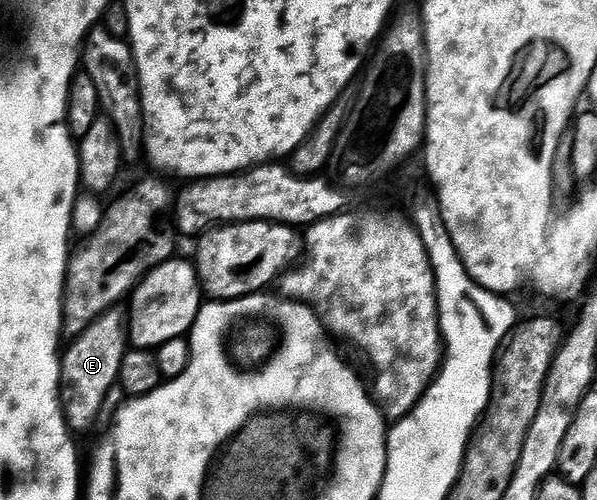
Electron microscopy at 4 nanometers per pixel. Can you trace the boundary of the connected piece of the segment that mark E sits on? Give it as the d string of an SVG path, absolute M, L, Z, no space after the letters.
M116 305L97 317L89 326L70 340L71 348L62 352L61 398L63 415L72 432L87 431L99 419L111 390L116 390L121 373L121 361L129 350L129 315Z

